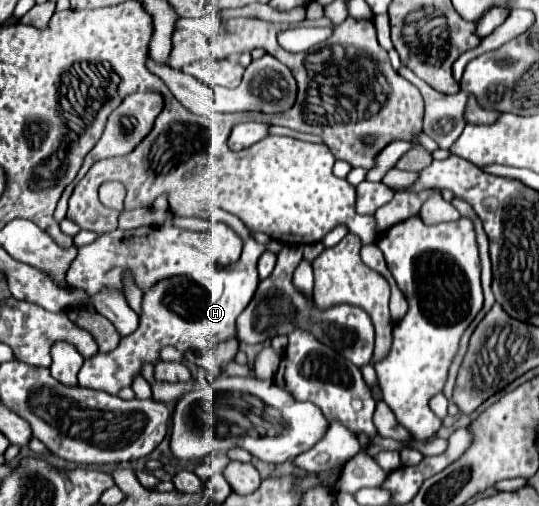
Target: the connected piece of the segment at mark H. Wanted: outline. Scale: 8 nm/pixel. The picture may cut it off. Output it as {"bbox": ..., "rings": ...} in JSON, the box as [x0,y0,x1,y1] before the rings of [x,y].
{"bbox":[79,211,284,395],"rings":[[[221,211],[219,221],[231,225],[243,239],[241,259],[237,263],[221,267],[217,271],[217,279],[213,279],[213,285],[209,285],[209,289],[197,285],[189,277],[161,279],[159,283],[155,283],[155,287],[149,287],[143,293],[139,327],[131,335],[123,337],[117,349],[101,355],[97,353],[91,359],[85,359],[79,371],[79,385],[117,395],[123,387],[131,387],[133,379],[141,375],[145,363],[157,363],[161,349],[167,345],[179,351],[209,351],[215,349],[221,341],[237,337],[237,317],[249,305],[259,285],[257,259],[261,257],[263,248],[264,251],[269,250],[278,254],[284,244],[275,240],[271,240],[265,246],[257,243],[253,239],[251,229],[247,229],[247,225],[243,225],[243,221],[231,213]]]}

